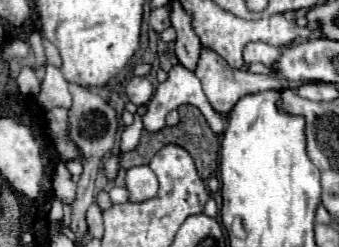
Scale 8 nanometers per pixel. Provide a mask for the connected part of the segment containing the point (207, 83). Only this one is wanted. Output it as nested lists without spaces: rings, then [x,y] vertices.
[[[202,48],[200,52],[200,60],[196,64],[196,76],[200,78],[202,82],[202,88],[204,88],[204,94],[206,98],[210,100],[212,108],[220,114],[220,116],[226,116],[232,106],[246,94],[254,94],[254,92],[260,92],[260,90],[280,90],[284,86],[284,82],[280,82],[278,78],[274,76],[262,76],[262,74],[250,74],[248,70],[234,70],[226,64],[224,58],[220,58],[214,50],[210,48]]]

